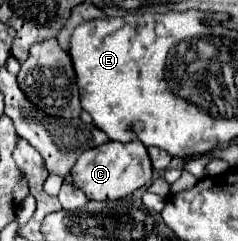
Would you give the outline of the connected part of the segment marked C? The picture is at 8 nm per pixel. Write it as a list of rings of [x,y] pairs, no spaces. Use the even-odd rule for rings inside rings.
[[[106,142],[94,150],[82,152],[72,168],[72,184],[80,188],[90,200],[120,200],[134,194],[152,180],[152,164],[142,142]]]

